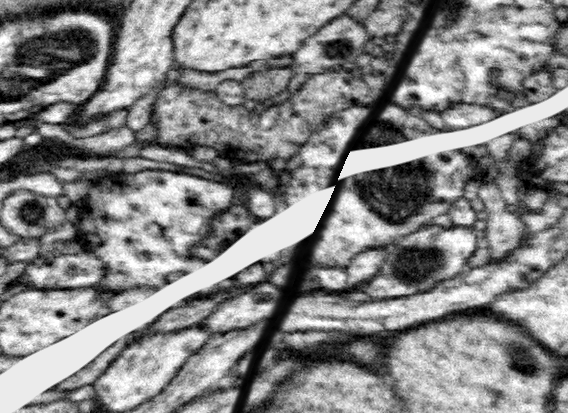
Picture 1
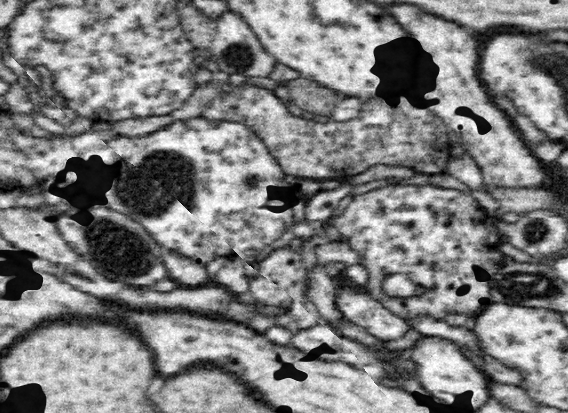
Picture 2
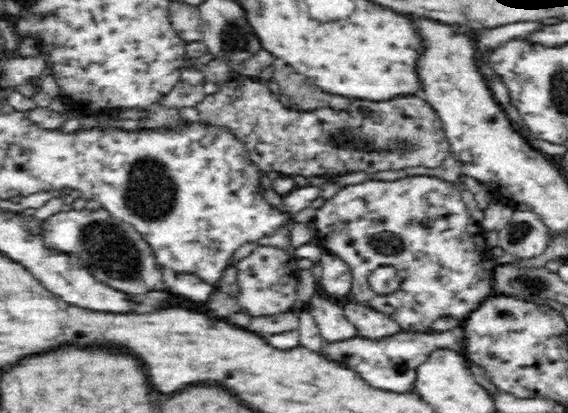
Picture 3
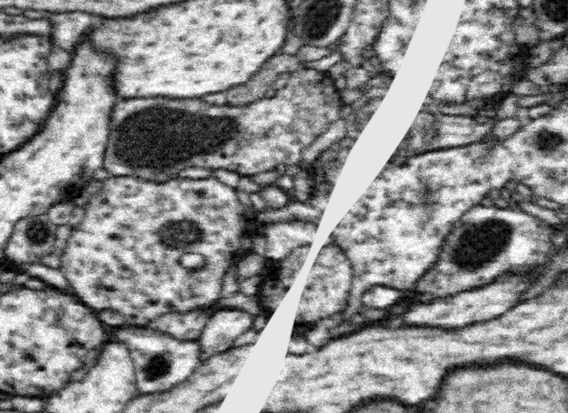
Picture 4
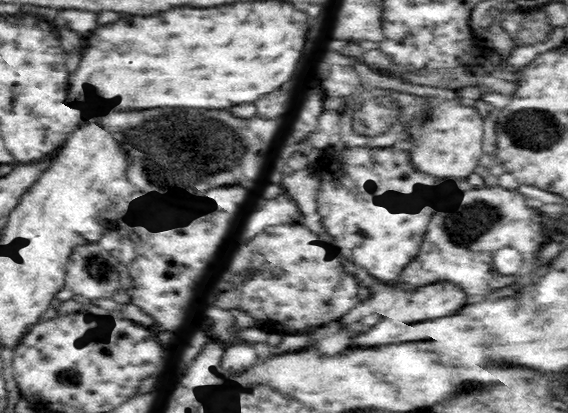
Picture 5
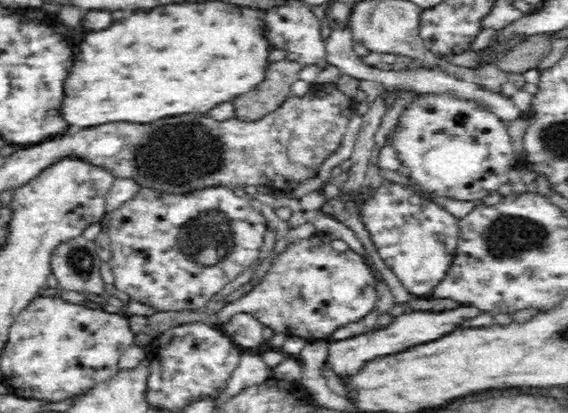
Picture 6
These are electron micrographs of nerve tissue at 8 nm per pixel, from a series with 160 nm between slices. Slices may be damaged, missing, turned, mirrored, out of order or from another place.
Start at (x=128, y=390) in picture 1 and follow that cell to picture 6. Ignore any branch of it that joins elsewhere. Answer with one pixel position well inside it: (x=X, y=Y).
(x=114, y=410)

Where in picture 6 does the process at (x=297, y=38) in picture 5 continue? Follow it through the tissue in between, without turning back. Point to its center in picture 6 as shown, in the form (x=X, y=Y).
(x=181, y=59)

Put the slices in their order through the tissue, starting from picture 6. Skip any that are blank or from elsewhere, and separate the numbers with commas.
6, 5, 4, 3, 2, 1

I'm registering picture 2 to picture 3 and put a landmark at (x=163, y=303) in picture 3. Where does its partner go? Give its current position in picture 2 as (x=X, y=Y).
(x=156, y=296)

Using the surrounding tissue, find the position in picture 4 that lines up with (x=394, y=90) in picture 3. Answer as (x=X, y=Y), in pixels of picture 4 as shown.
(x=161, y=84)

